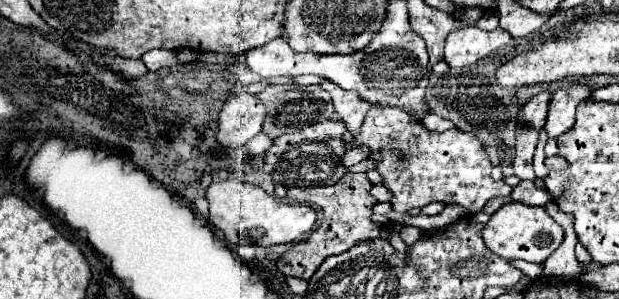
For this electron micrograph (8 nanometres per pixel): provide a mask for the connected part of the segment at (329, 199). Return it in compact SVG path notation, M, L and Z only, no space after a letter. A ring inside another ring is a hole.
M347 172L333 186L309 186L309 188L293 186L293 188L289 188L287 198L291 202L305 202L305 204L313 204L313 206L321 208L323 220L321 220L319 228L313 230L307 240L295 244L291 250L285 252L285 256L277 262L277 268L285 276L309 280L313 276L313 270L317 270L317 266L321 266L321 262L329 256L343 254L343 252L351 250L353 246L375 240L375 238L383 238L389 242L389 234L391 234L389 228L383 228L371 220L373 206L377 204L377 200L371 194L371 188L373 188L373 184L367 178L367 174L353 174L353 172Z

